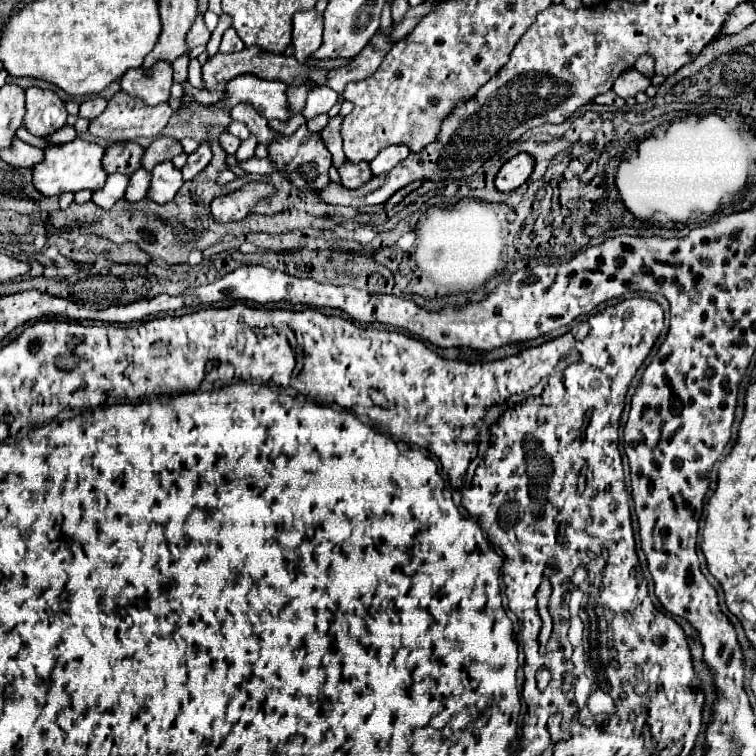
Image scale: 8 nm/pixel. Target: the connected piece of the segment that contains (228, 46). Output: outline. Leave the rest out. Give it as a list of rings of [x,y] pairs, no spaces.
[[[229,28],[229,30],[223,34],[219,52],[239,52],[239,50],[243,50],[243,48],[245,48],[245,44],[243,44],[243,40],[239,38],[239,34],[235,32],[235,28]]]

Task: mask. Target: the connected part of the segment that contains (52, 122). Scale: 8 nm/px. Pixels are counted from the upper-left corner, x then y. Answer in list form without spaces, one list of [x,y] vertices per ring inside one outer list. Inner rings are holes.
[[[31,86],[25,90],[27,114],[23,126],[35,136],[49,136],[65,126],[67,110],[65,102],[51,90]]]

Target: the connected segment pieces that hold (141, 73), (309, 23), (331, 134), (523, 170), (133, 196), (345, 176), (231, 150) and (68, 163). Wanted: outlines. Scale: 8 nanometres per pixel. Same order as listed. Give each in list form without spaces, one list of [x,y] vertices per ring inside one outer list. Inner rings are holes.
[[[157,62],[151,68],[129,68],[121,78],[121,88],[147,104],[167,102],[171,84],[173,70],[167,62]]]
[[[315,10],[309,12],[297,12],[293,16],[293,58],[299,58],[299,62],[305,62],[319,50],[323,42],[323,16],[319,16]]]
[[[341,116],[339,120],[329,120],[329,124],[325,126],[327,128],[327,144],[329,144],[329,150],[333,154],[341,154],[341,136],[339,136],[339,128],[341,128]]]
[[[517,154],[501,166],[495,176],[495,188],[499,192],[513,192],[519,188],[533,170],[533,158],[529,154]]]
[[[141,168],[137,170],[131,178],[129,178],[129,188],[127,188],[127,194],[125,198],[131,200],[131,202],[137,202],[137,200],[143,200],[147,196],[147,190],[151,186],[151,172]]]
[[[345,162],[345,164],[339,168],[339,174],[341,174],[343,186],[347,186],[347,188],[351,188],[351,190],[355,190],[355,188],[359,188],[359,186],[365,186],[365,184],[371,182],[371,178],[373,178],[369,162],[359,162],[359,164]]]
[[[223,132],[223,134],[219,136],[219,144],[221,144],[221,148],[223,148],[227,154],[235,154],[237,148],[239,148],[239,144],[241,144],[241,140],[235,138],[235,136],[231,136],[229,132]]]
[[[75,138],[67,144],[47,146],[45,160],[33,168],[33,184],[45,196],[61,196],[63,192],[79,192],[79,190],[99,190],[107,180],[107,172],[103,170],[103,154],[105,146]]]

